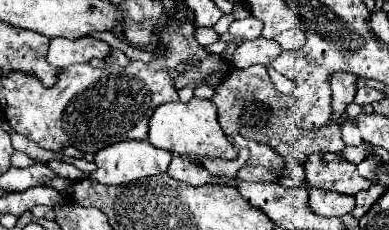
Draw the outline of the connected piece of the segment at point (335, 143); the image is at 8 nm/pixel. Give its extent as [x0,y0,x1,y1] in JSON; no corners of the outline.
[211,65,358,165]

